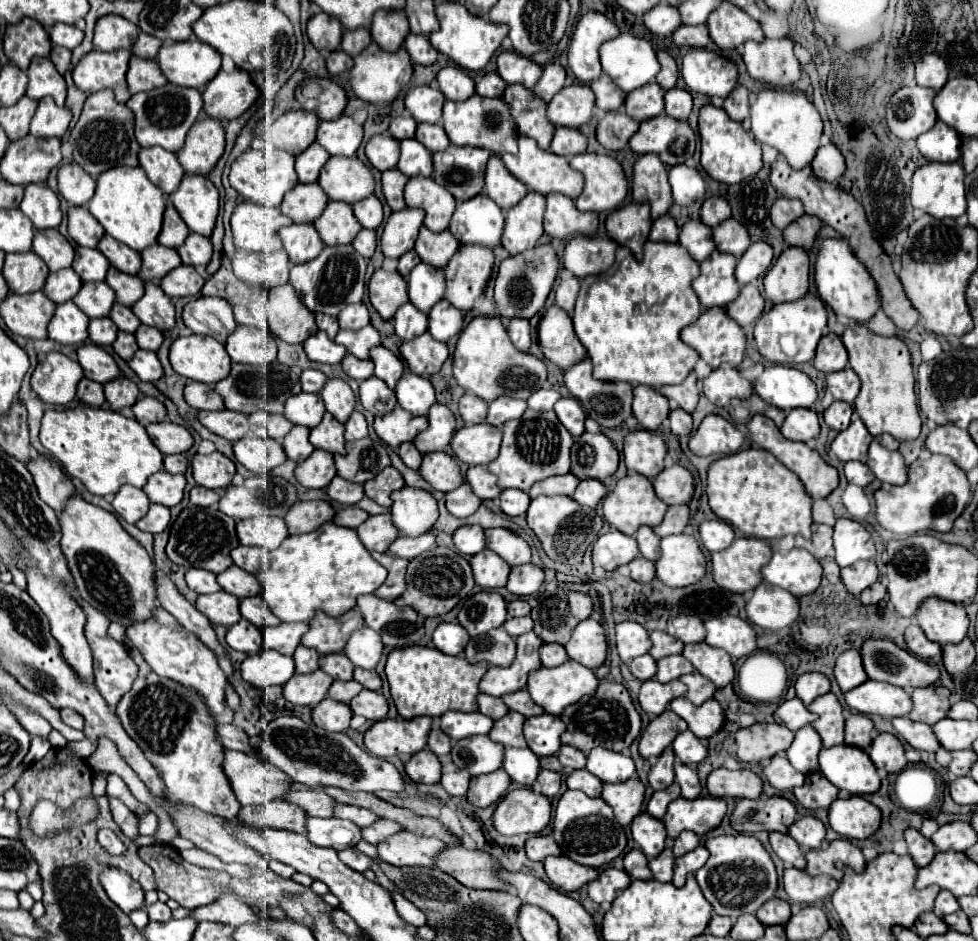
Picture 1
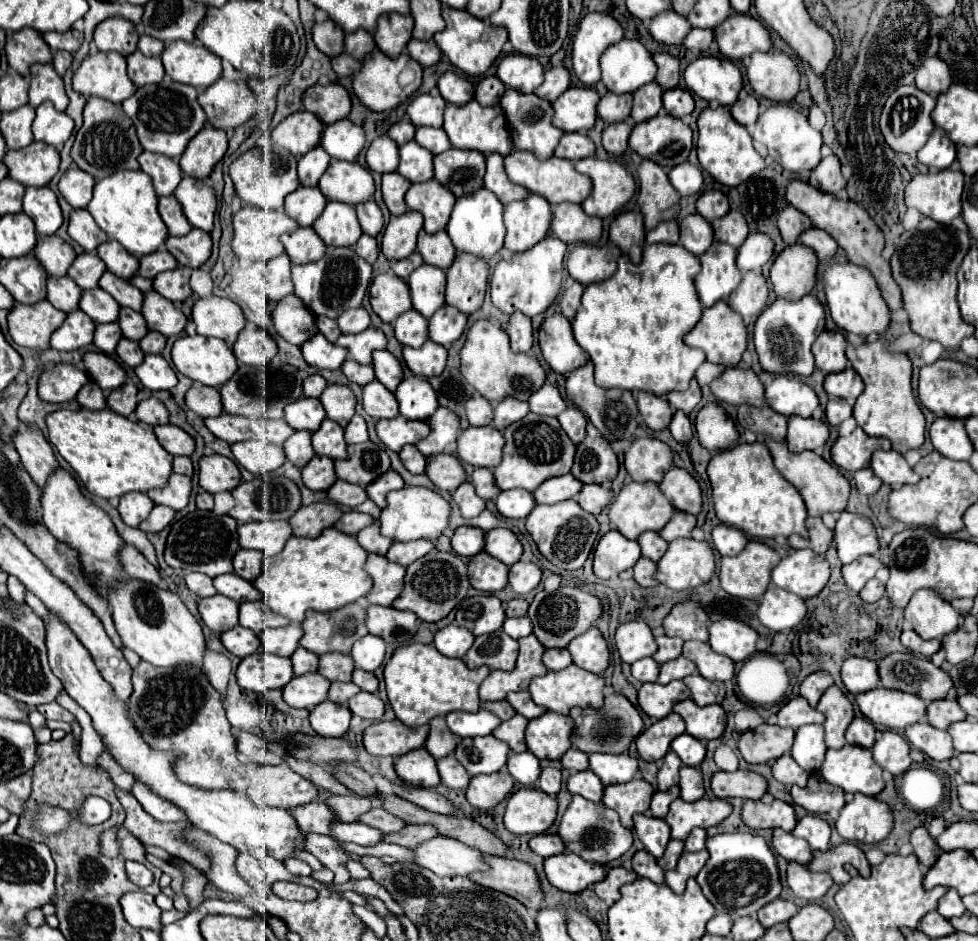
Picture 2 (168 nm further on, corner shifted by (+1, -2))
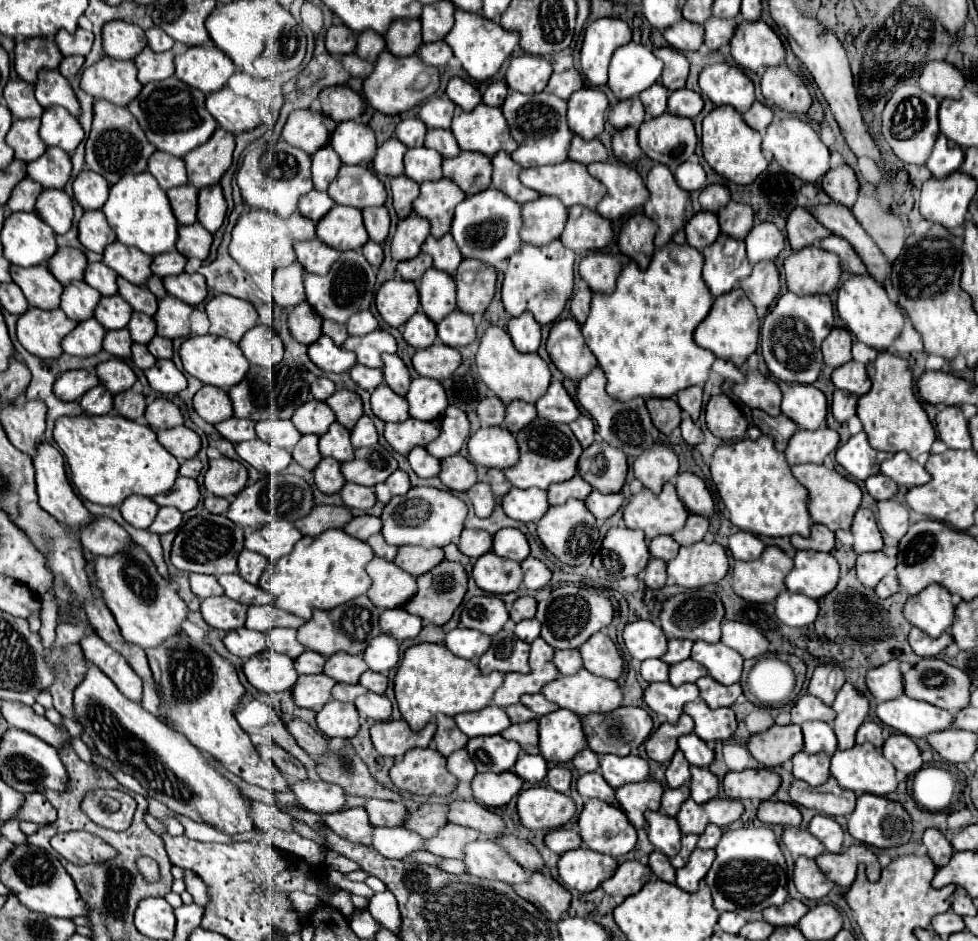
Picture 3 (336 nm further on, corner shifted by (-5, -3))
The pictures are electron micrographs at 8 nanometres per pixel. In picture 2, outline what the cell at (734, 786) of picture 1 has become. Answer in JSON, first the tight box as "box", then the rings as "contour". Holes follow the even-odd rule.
{"box":[712,770,768,800],"contour":[[[748,770],[736,772],[716,772],[712,776],[712,792],[718,798],[742,798],[760,800],[768,788],[764,776]]]}

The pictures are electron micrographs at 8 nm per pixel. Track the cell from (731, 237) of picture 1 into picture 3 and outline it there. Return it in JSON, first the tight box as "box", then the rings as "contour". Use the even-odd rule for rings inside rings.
{"box":[718,201,754,239],"contour":[[[730,201],[726,209],[718,211],[718,219],[720,219],[722,233],[734,239],[746,239],[746,235],[750,233],[754,225],[754,213],[750,205],[742,205],[734,201]]]}

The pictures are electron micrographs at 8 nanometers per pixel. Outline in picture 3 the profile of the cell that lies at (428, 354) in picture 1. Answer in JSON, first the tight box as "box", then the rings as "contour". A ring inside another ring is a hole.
{"box":[412,343,460,381],"contour":[[[434,343],[426,349],[418,349],[412,357],[412,365],[422,377],[432,377],[436,381],[446,381],[458,365],[460,365],[460,353],[458,349],[452,349],[444,343]]]}

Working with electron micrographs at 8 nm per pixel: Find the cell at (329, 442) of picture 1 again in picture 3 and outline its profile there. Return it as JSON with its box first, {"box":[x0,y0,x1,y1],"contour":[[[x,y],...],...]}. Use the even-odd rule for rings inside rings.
{"box":[320,423,354,461],"contour":[[[332,423],[330,429],[320,437],[320,453],[322,457],[334,457],[336,461],[352,461],[354,447],[350,443],[350,431],[340,423]]]}

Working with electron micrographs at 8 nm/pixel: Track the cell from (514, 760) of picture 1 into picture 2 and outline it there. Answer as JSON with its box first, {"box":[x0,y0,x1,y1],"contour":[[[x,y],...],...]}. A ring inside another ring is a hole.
{"box":[508,752,540,786],"contour":[[[510,752],[508,756],[508,772],[512,774],[512,778],[524,786],[532,786],[538,776],[540,776],[540,764],[538,758],[532,752]]]}

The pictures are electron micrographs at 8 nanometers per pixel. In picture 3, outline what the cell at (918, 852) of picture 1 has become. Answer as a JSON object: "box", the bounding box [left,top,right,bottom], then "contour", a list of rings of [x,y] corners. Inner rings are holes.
{"box":[922,829,954,867],"contour":[[[926,829],[924,837],[922,837],[922,843],[926,845],[928,857],[934,861],[936,867],[944,867],[954,853],[950,841],[938,829]]]}

